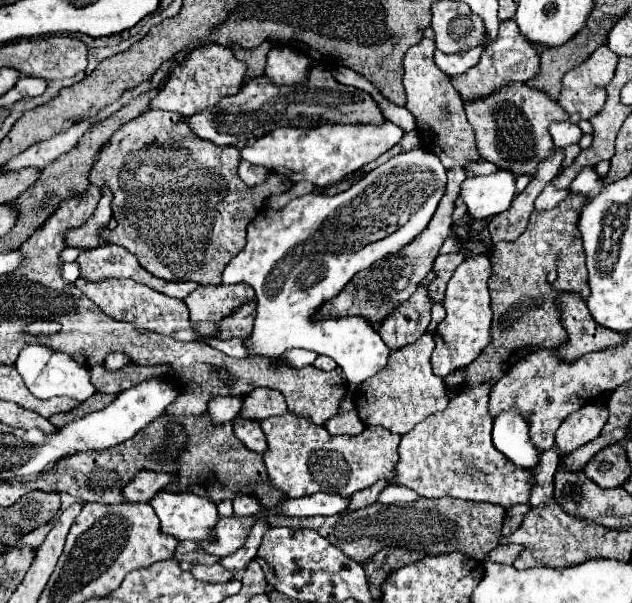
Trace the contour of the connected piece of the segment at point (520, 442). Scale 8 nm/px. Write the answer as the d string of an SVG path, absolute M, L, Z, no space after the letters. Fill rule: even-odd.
M515 409L495 417L493 445L517 467L533 467L541 455L541 451L531 443L529 421L525 421Z

